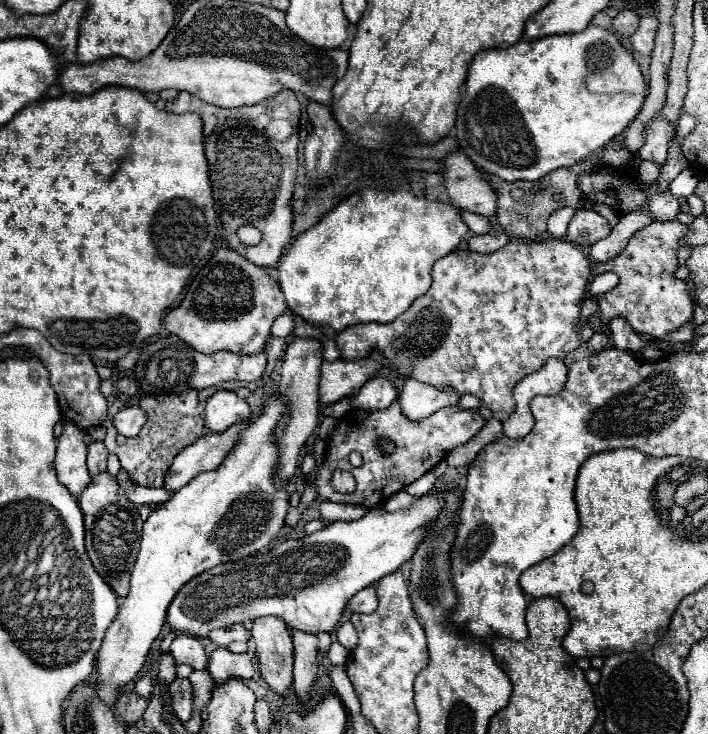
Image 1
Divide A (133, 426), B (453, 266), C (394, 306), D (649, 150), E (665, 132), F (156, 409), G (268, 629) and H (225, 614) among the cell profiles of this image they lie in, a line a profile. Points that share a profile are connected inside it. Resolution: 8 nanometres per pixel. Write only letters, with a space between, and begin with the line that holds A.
A
B
C
D E
F
G
H

